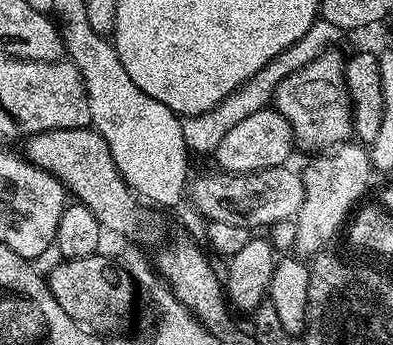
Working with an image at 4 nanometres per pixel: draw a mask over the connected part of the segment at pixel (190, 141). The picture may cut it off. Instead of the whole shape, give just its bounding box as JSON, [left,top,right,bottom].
[182,17,344,153]

